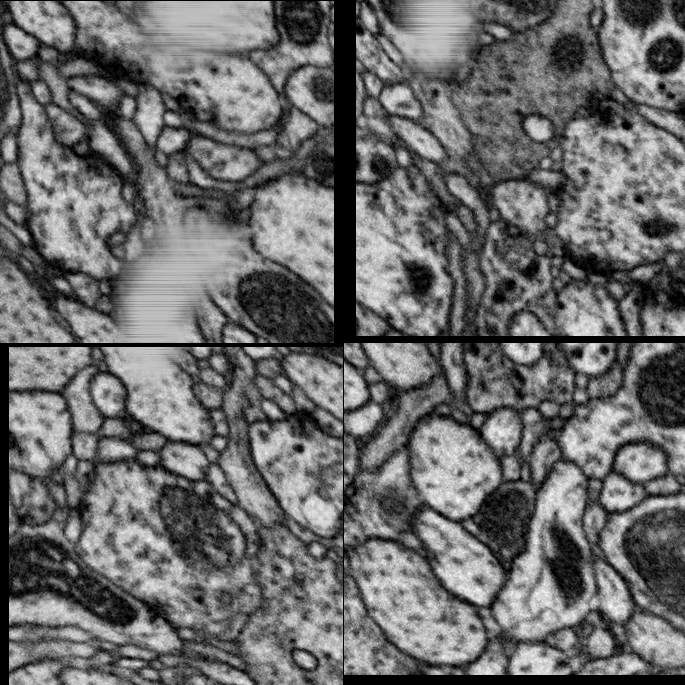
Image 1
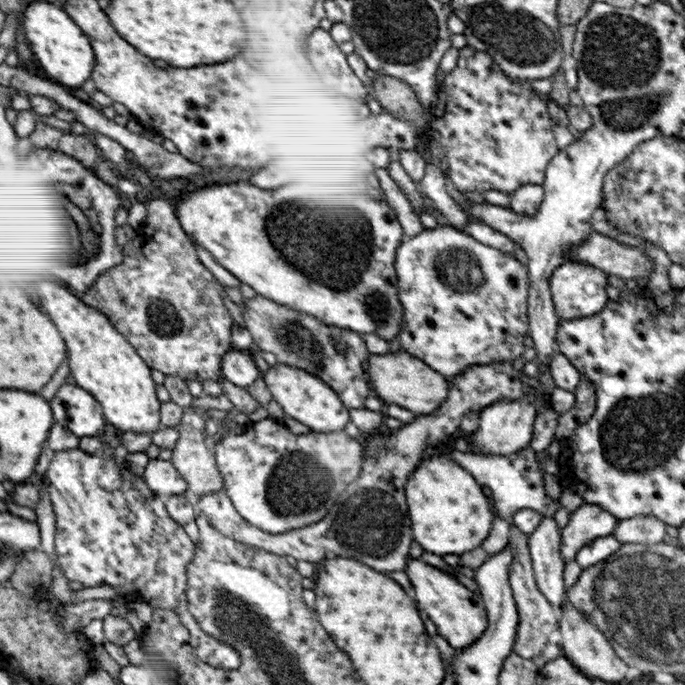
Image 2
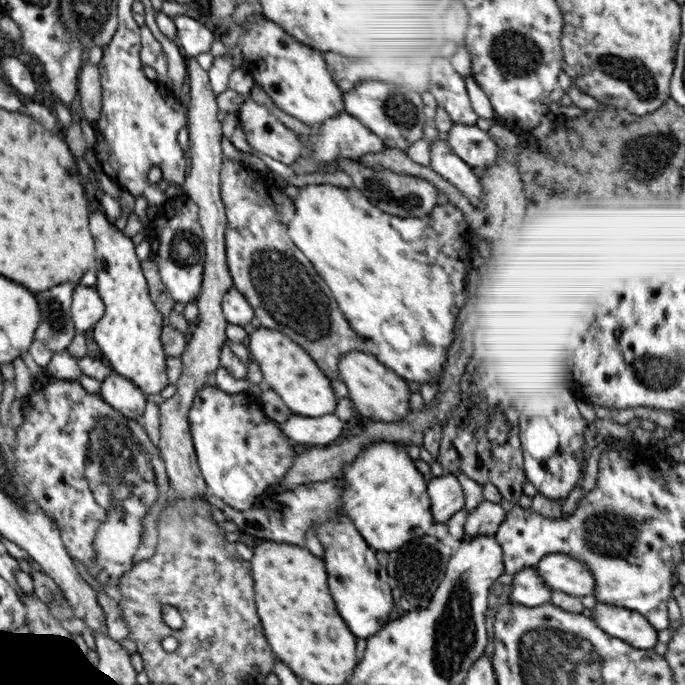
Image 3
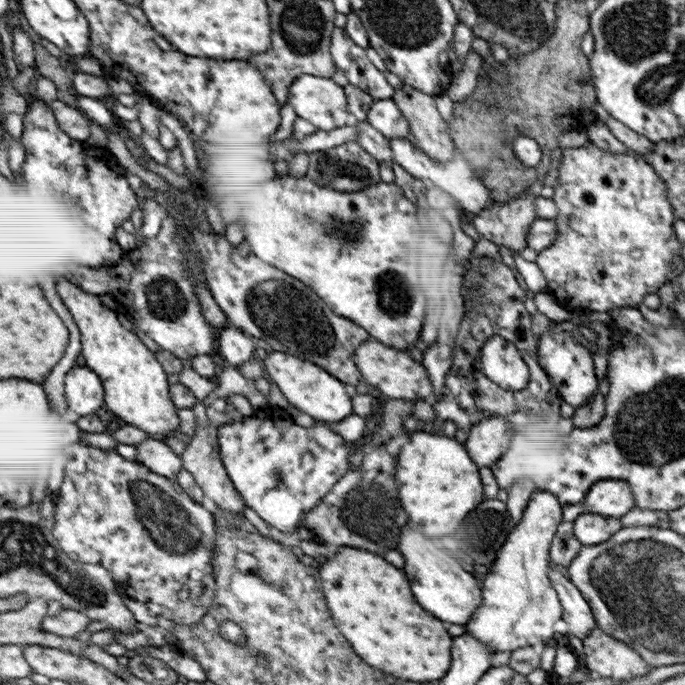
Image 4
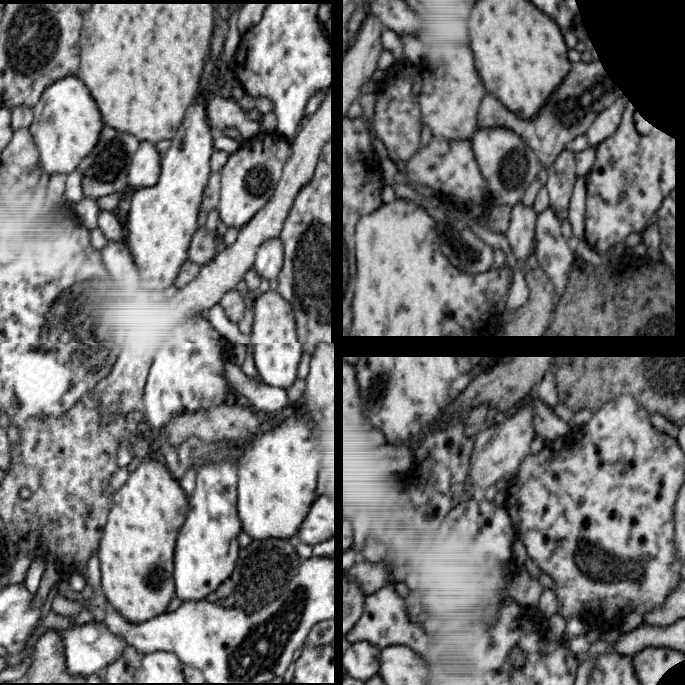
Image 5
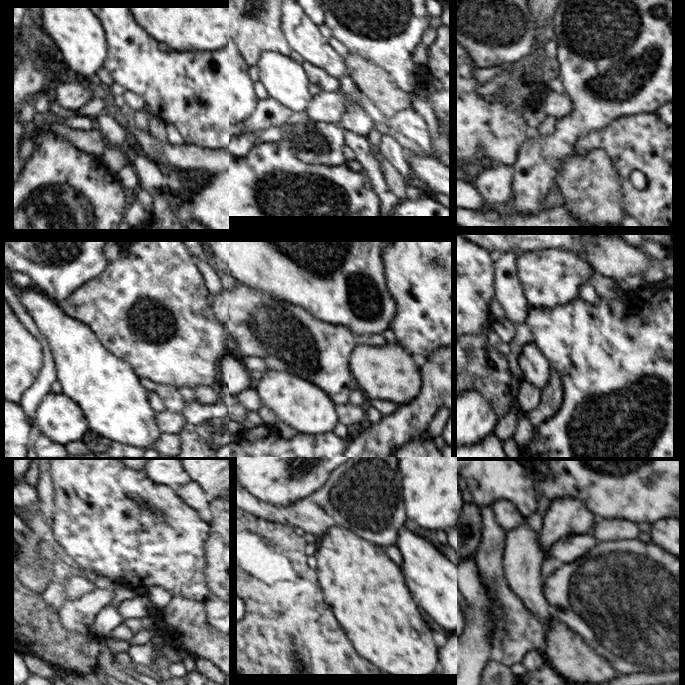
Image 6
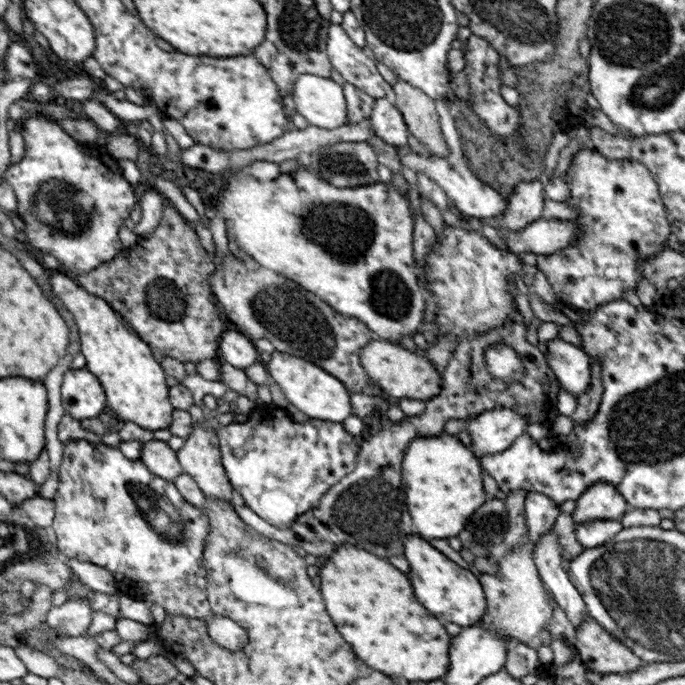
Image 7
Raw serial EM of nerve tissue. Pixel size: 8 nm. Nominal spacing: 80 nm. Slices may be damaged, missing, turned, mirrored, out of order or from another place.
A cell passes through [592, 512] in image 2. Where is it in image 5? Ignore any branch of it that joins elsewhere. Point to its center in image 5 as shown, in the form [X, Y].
[406, 676]

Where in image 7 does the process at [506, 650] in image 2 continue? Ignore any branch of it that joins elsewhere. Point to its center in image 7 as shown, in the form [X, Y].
[477, 653]

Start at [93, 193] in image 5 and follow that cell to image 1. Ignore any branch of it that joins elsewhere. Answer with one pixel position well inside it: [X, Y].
[88, 420]

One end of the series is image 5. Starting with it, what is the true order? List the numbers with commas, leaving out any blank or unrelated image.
5, 3, 1, 4, 7, 6, 2

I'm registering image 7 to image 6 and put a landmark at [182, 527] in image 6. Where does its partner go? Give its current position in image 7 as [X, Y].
[176, 527]

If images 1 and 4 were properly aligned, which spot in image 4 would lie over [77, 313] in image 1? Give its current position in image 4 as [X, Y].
[79, 304]

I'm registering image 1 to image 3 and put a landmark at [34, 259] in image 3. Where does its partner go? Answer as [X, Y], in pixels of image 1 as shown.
[39, 365]

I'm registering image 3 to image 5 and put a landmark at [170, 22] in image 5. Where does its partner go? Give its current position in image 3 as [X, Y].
[32, 168]

